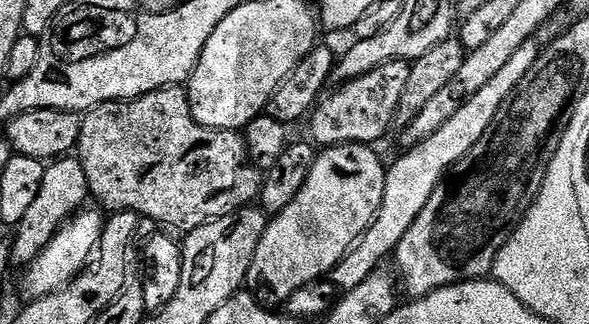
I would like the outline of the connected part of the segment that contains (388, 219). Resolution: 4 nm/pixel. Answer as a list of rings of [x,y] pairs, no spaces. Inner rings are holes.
[[[548,27],[542,28],[538,30],[535,37],[526,39],[526,43],[522,43],[520,50],[498,70],[498,75],[494,75],[490,83],[486,83],[486,87],[482,87],[482,91],[478,91],[478,95],[466,99],[466,103],[462,103],[462,107],[458,107],[458,112],[447,123],[442,123],[442,127],[438,127],[434,135],[405,148],[403,150],[405,153],[393,165],[387,166],[382,203],[378,207],[375,219],[361,235],[360,240],[348,250],[348,254],[331,271],[330,281],[333,281],[340,291],[358,287],[358,283],[370,279],[370,275],[383,266],[380,264],[387,257],[389,260],[395,254],[402,239],[406,239],[406,231],[414,227],[414,219],[422,215],[422,207],[426,207],[430,195],[434,195],[434,187],[438,187],[438,183],[448,174],[452,165],[458,163],[458,159],[465,157],[470,147],[478,143],[478,139],[482,139],[486,127],[494,123],[494,115],[498,115],[502,103],[506,103],[514,87],[522,83],[530,67],[534,67],[534,63],[540,58],[542,47],[553,40],[554,33],[550,30],[551,28]]]

